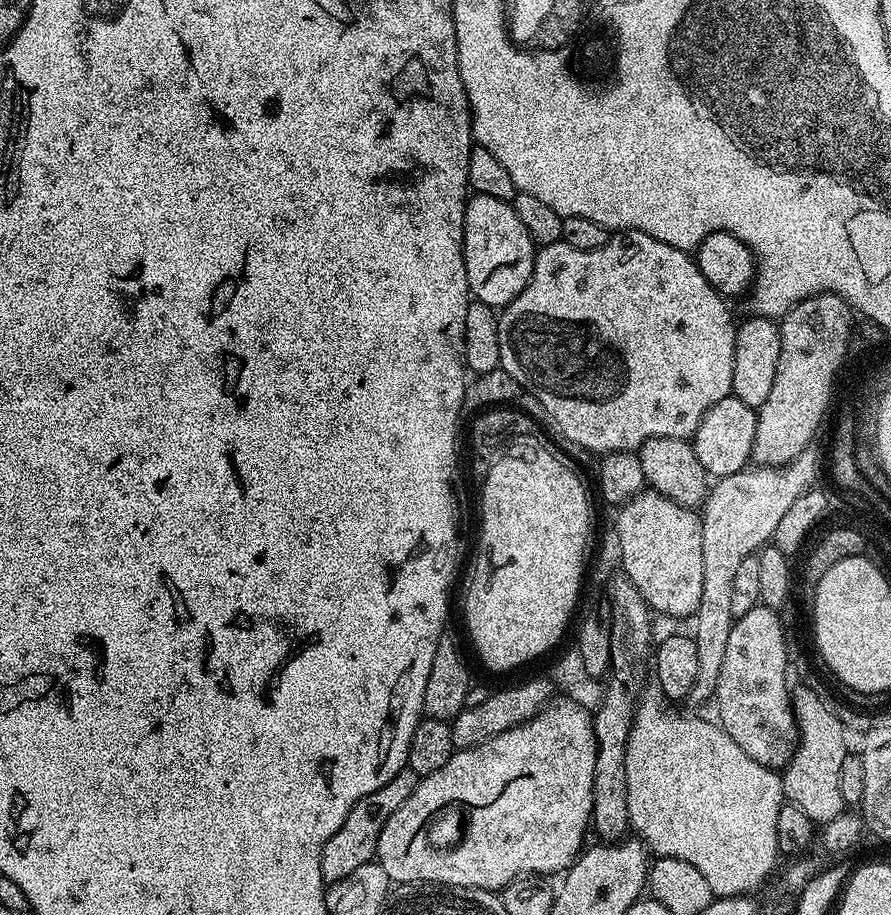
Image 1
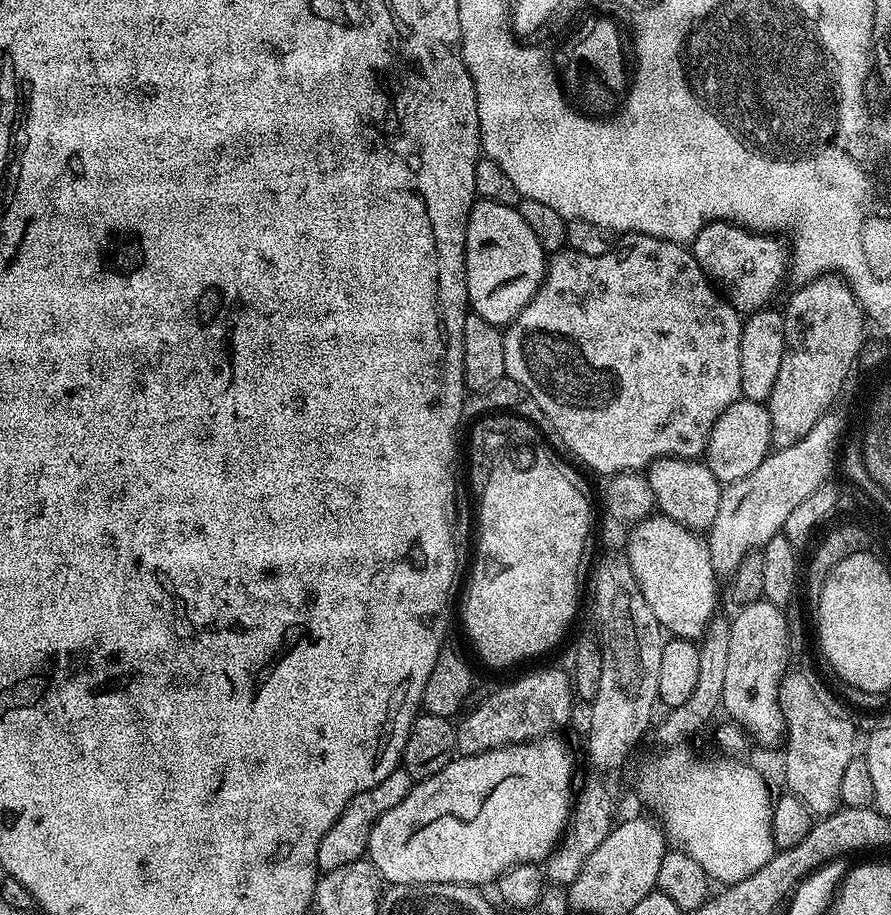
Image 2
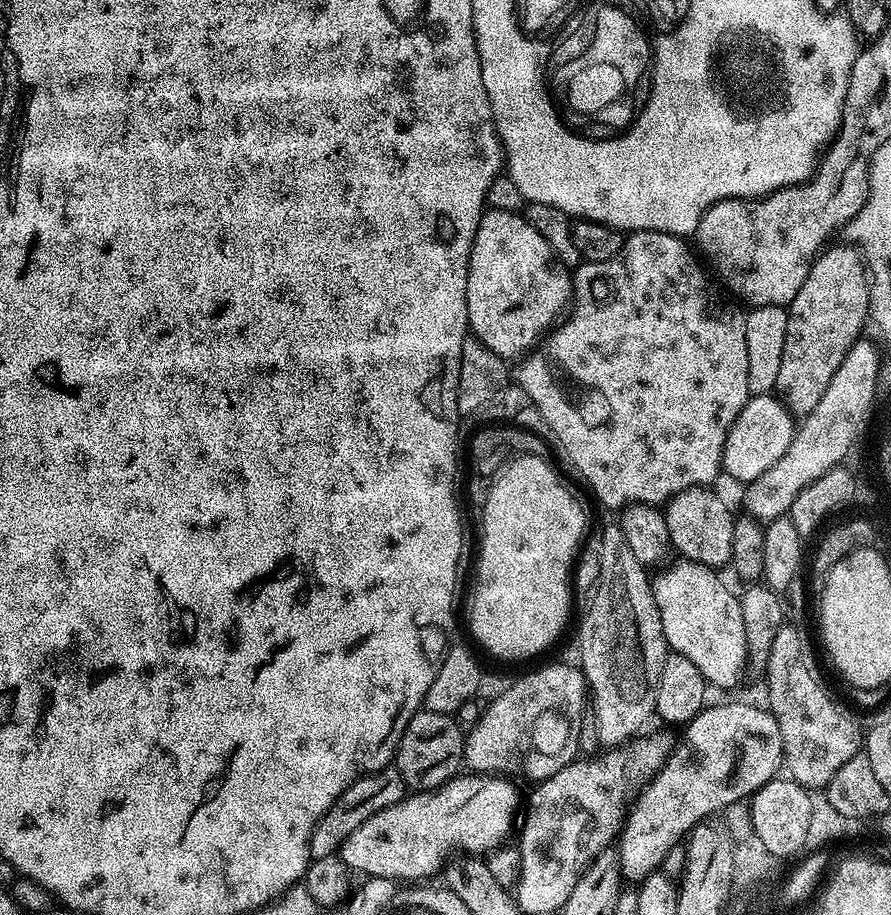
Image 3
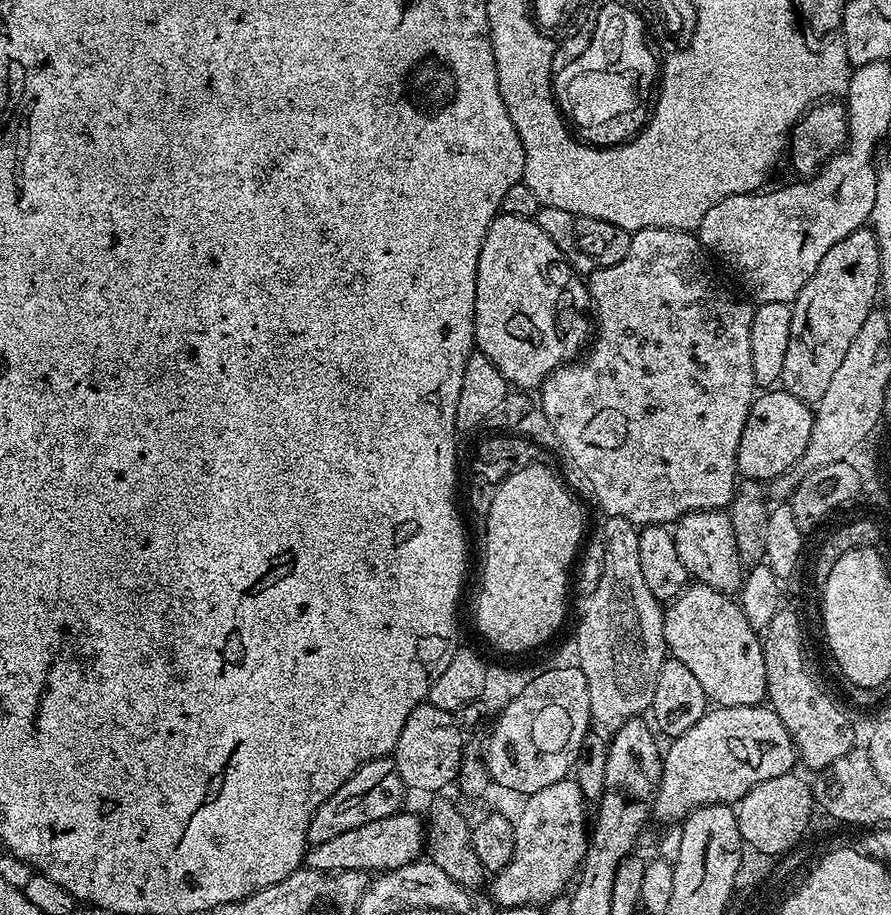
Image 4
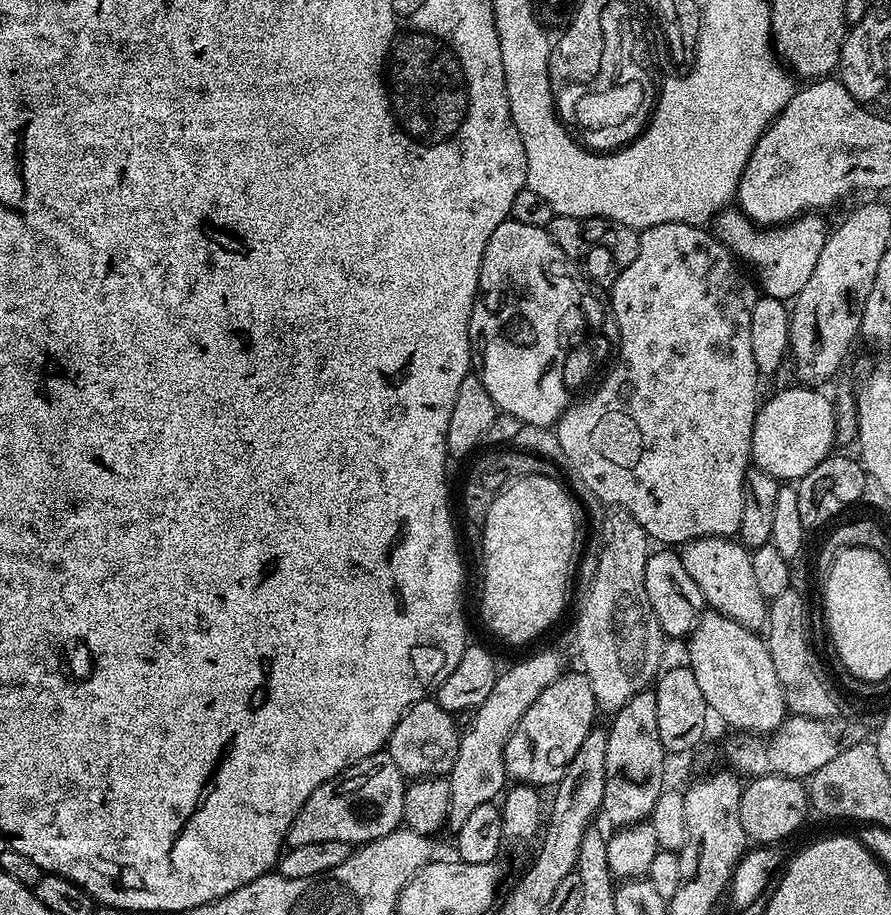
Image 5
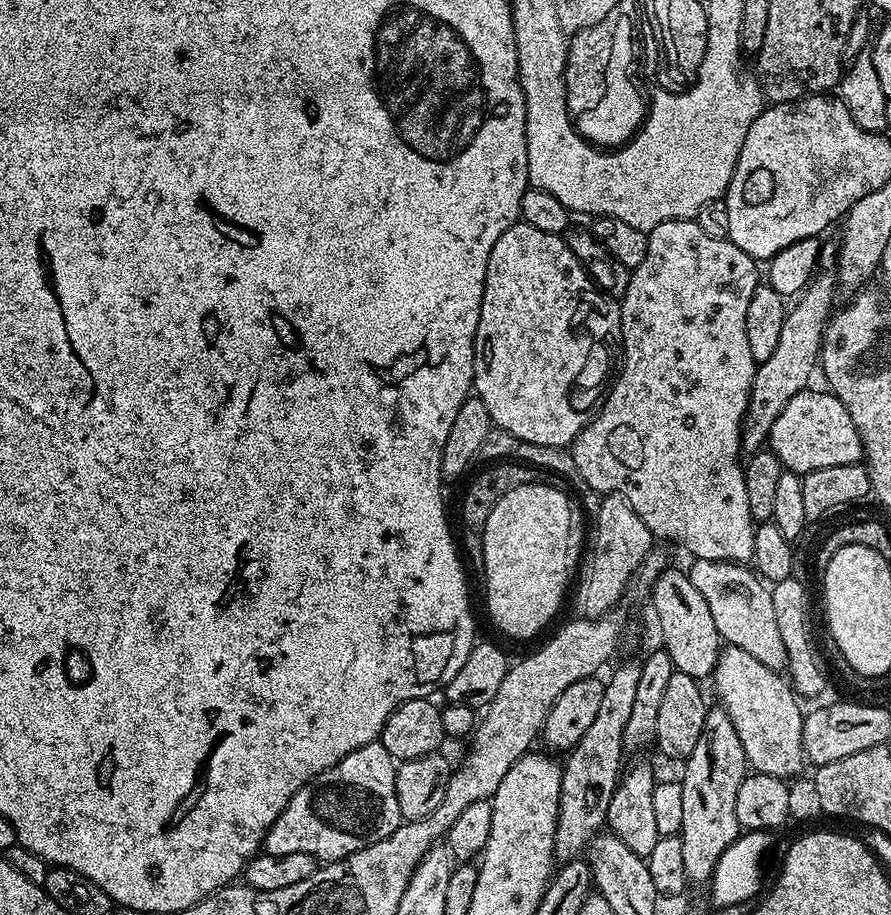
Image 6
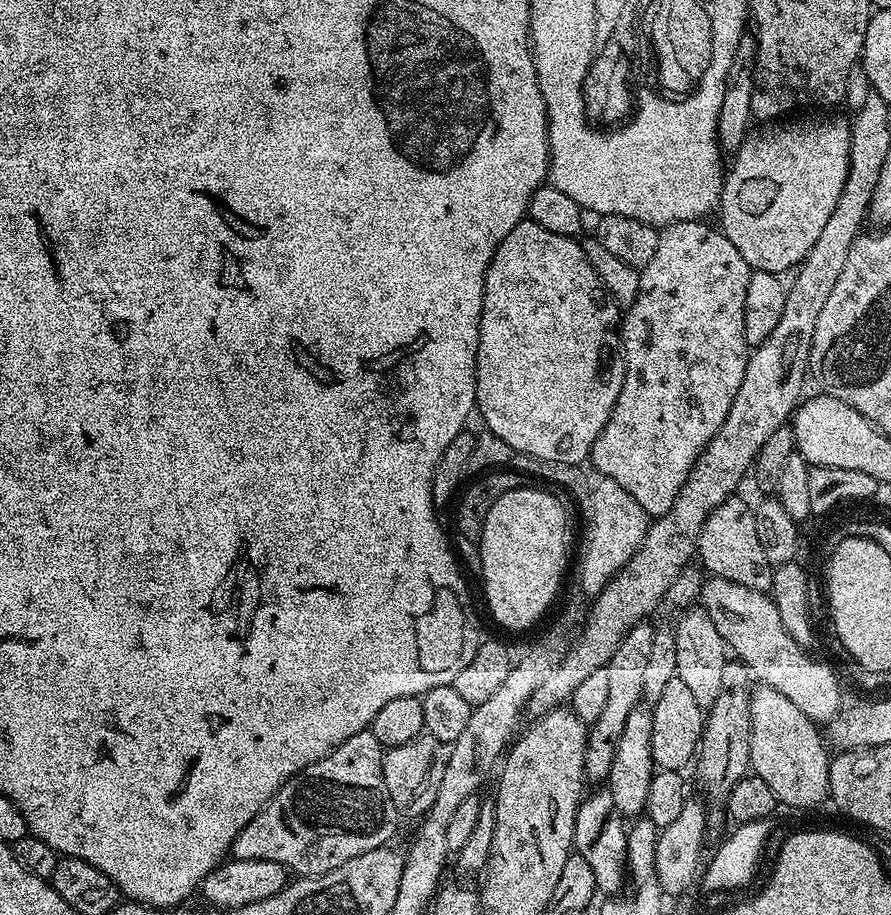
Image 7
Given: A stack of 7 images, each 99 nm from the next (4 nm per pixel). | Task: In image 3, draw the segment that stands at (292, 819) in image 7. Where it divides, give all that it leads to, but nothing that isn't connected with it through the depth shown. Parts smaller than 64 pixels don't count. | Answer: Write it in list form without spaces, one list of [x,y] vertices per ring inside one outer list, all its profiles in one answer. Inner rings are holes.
[[[394,766],[371,772],[369,776],[354,782],[337,798],[334,806],[326,810],[326,814],[314,826],[314,834],[310,838],[312,860],[337,855],[346,838],[350,838],[350,834],[354,834],[354,830],[358,830],[358,826],[366,822],[366,818],[374,818],[374,814],[394,806],[398,801],[403,800],[405,795],[404,779]]]

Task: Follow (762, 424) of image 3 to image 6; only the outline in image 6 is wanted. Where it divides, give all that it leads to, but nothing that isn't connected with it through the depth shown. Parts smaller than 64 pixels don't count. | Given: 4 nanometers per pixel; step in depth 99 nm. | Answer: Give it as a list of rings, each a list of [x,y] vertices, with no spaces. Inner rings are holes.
[[[812,391],[794,394],[794,398],[786,402],[782,414],[774,418],[774,426],[766,441],[767,447],[787,471],[801,474],[822,470],[822,466],[861,463],[864,459],[864,447],[854,426],[854,418],[850,418],[846,406],[842,406],[842,402],[831,391]]]

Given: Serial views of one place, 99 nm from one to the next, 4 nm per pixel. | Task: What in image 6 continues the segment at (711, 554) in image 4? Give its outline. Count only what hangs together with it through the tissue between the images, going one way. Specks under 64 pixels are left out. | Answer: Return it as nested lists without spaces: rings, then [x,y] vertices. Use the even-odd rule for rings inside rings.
[[[693,559],[691,563],[692,565],[686,568],[687,576],[710,606],[721,641],[738,650],[746,650],[746,654],[754,654],[754,658],[758,658],[758,662],[762,662],[764,666],[783,669],[788,662],[786,646],[782,646],[782,634],[778,634],[778,618],[774,614],[774,602],[769,585],[751,567],[743,564],[731,564],[725,560],[697,559]]]

